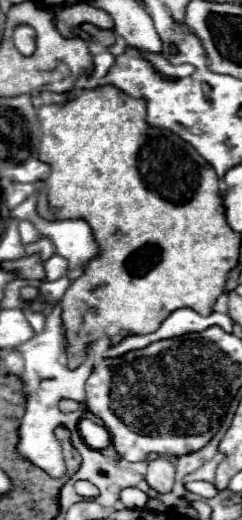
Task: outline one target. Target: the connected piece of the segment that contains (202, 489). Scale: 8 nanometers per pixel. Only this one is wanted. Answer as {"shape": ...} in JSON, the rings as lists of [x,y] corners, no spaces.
{"shape":[[[204,480],[202,482],[188,482],[186,490],[192,492],[192,494],[198,494],[202,498],[214,498],[218,494],[214,482],[204,482]]]}

